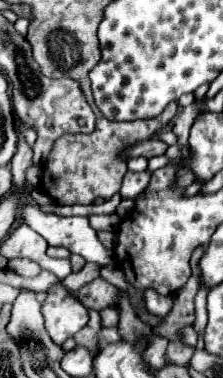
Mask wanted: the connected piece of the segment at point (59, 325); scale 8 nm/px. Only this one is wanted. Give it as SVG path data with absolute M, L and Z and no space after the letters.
M54 284L48 290L48 298L42 304L42 314L46 320L46 330L56 344L64 344L88 322L88 310L76 296L68 294L62 284Z

